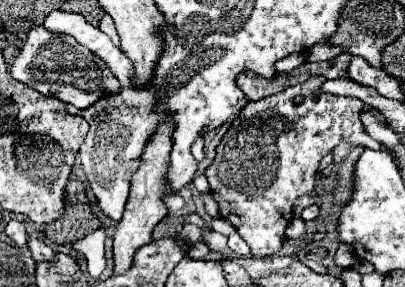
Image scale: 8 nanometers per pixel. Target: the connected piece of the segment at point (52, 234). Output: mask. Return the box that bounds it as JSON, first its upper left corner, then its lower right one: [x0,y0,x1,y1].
[43,180,99,244]

